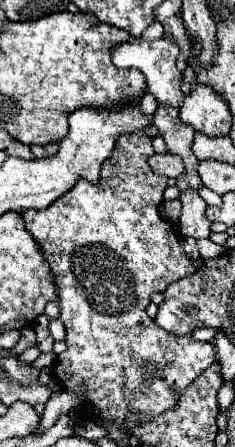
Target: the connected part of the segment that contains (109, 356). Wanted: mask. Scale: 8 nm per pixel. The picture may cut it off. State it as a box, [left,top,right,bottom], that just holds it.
[21,131,217,431]

